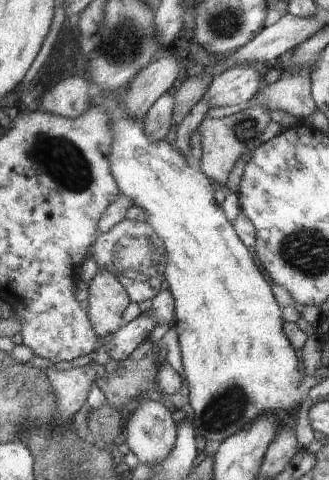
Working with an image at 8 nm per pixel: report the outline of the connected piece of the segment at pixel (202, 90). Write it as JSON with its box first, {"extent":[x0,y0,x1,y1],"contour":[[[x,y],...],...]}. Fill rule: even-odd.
{"extent":[174,71,212,129],"contour":[[[203,71],[203,73],[188,77],[175,91],[174,125],[177,126],[177,129],[185,121],[190,111],[206,95],[212,79],[210,75]]]}

